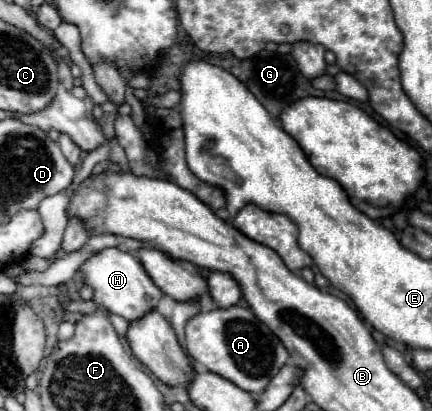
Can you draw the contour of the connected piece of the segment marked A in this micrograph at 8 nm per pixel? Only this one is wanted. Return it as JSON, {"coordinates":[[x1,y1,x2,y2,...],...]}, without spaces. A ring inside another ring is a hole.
{"coordinates":[[245,306,213,308,193,316,185,326,185,348,199,366,227,378,251,394,265,392,271,378,289,360,289,352,281,340,277,340,277,336]]}

